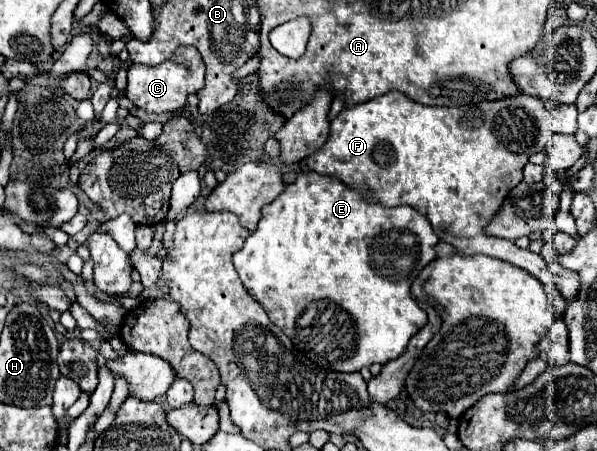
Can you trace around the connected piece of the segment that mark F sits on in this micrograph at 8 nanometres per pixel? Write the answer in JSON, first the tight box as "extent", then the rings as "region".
{"extent":[306,92,580,303],"region":[[[386,92],[384,96],[372,98],[368,102],[344,108],[330,126],[330,136],[326,144],[306,158],[306,166],[314,172],[336,176],[350,186],[366,186],[374,190],[374,198],[386,206],[408,204],[426,216],[442,242],[452,244],[462,254],[486,254],[492,258],[506,260],[532,276],[542,284],[555,284],[567,303],[580,294],[580,276],[560,264],[550,264],[542,254],[530,250],[520,250],[514,242],[502,238],[490,238],[484,234],[484,226],[498,212],[502,200],[522,180],[522,166],[528,156],[548,146],[552,136],[550,112],[544,102],[532,96],[504,98],[496,102],[482,102],[478,110],[472,106],[436,108],[424,106],[402,92]]]}

